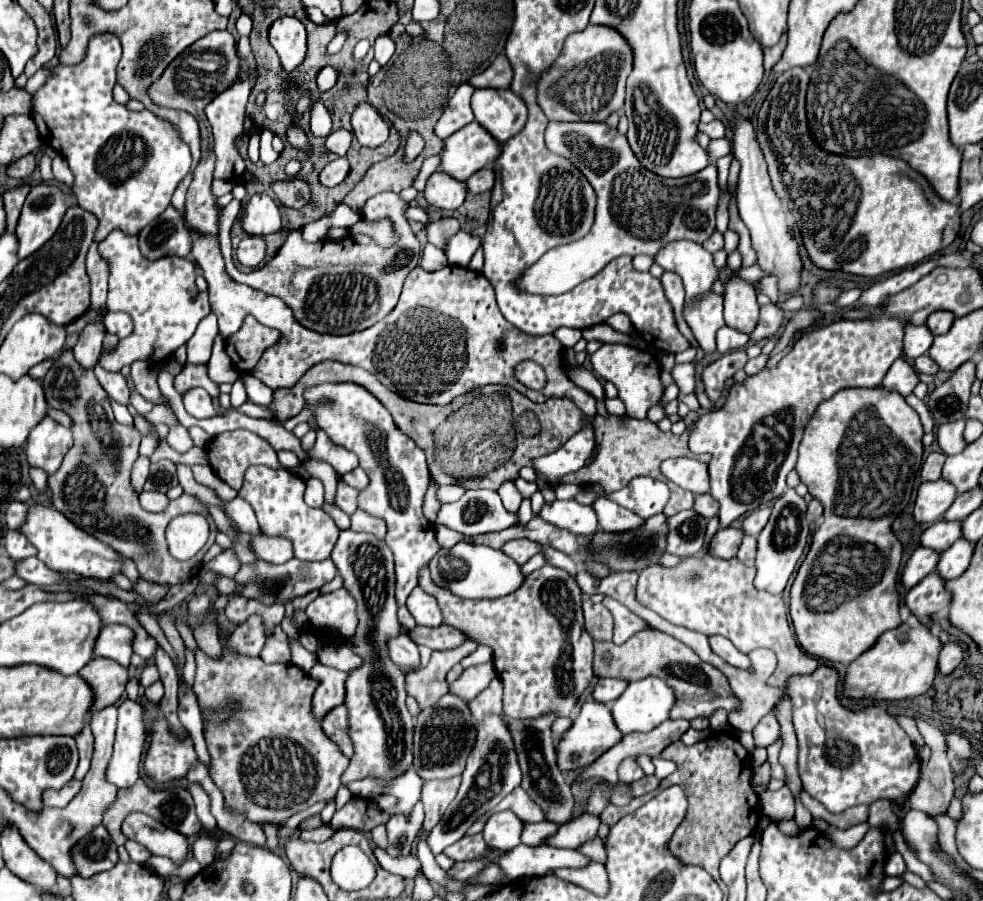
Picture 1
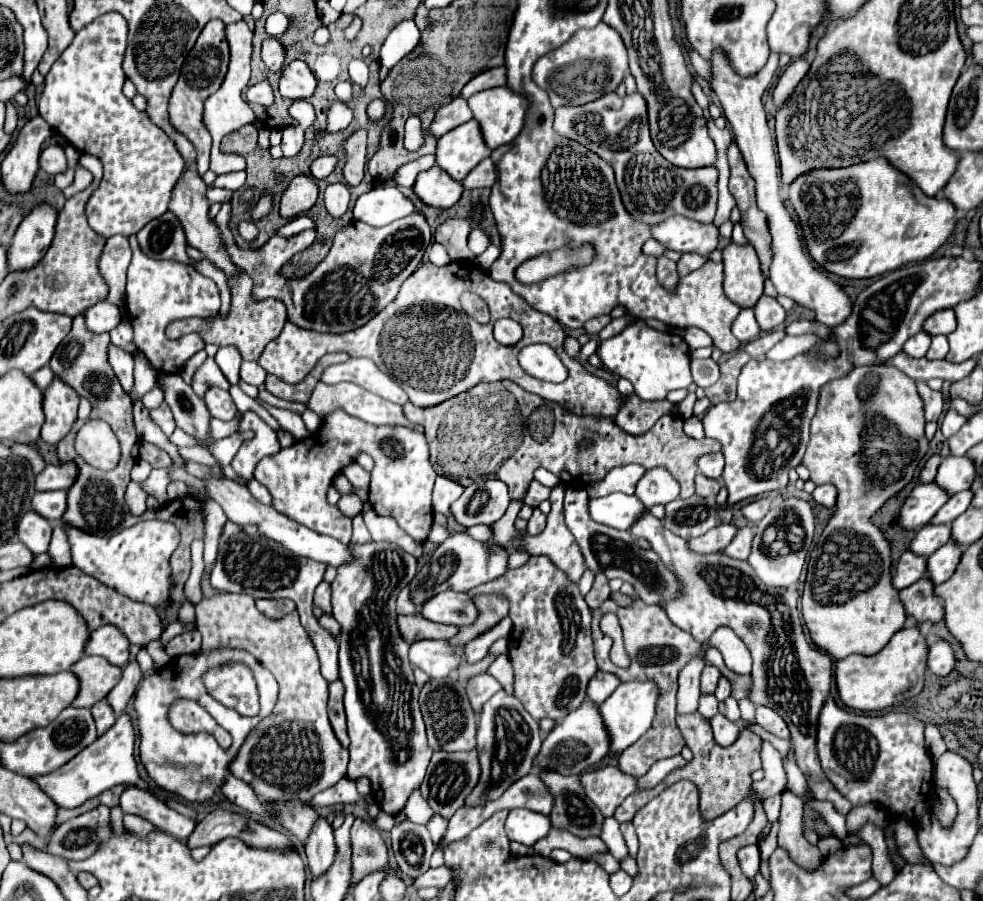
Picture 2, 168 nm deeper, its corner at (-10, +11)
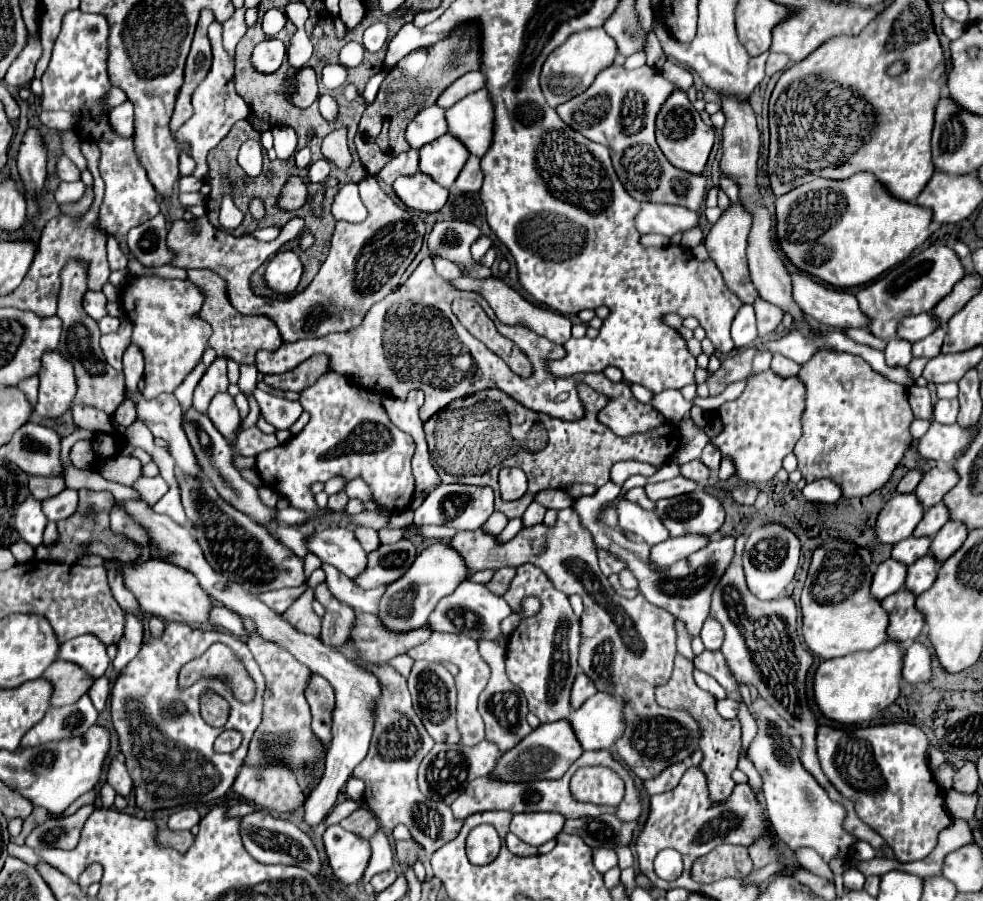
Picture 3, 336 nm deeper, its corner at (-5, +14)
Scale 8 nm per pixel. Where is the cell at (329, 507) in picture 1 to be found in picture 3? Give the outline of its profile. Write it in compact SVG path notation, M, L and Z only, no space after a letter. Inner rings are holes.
M359 527L359 529L355 529L355 537L359 537L359 541L367 553L379 547L379 537L377 537L377 531L373 531L373 529Z

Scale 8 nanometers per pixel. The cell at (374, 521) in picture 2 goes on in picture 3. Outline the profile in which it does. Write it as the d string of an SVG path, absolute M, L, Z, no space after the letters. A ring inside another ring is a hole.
M381 529L379 531L379 539L381 543L395 543L395 541L401 541L405 535L401 529Z

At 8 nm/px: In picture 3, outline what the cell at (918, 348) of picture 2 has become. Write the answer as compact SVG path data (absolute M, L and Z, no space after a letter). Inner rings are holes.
M899 337L891 339L885 347L885 357L887 357L887 365L909 365L909 361L913 359L911 355L911 343L903 341Z

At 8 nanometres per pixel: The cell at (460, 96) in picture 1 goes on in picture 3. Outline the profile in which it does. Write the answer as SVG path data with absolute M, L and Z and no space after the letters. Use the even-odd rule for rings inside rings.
M439 105L421 109L417 117L407 127L407 141L413 149L421 149L421 145L431 143L447 133L447 119L445 109Z

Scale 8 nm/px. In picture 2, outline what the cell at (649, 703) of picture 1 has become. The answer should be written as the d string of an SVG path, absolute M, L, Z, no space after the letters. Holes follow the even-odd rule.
M626 682L620 684L612 696L608 696L600 704L600 716L604 722L604 728L608 732L610 740L610 752L624 752L630 744L634 744L652 724L654 712L656 712L656 700L658 700L658 688L650 682Z

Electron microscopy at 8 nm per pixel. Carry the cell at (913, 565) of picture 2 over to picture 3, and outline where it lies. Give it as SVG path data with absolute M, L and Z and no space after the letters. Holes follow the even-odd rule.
M891 557L875 569L871 593L879 601L883 601L887 595L899 591L903 587L903 577L907 577L907 565L899 565L897 561L891 561Z

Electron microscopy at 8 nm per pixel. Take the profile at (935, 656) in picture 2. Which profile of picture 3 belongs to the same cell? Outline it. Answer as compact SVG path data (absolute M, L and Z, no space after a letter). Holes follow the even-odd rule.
M913 641L905 649L905 659L903 659L903 679L909 683L921 683L929 681L933 675L933 655L929 647L925 647L919 641Z

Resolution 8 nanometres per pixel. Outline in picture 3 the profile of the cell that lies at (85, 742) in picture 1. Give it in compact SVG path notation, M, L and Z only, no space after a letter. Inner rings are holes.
M99 677L99 679L91 685L91 689L89 689L87 695L91 697L91 701L93 701L93 705L95 705L95 709L97 709L99 713L105 709L105 703L107 703L109 693L111 693L111 687L109 687L109 679L107 679L107 677Z

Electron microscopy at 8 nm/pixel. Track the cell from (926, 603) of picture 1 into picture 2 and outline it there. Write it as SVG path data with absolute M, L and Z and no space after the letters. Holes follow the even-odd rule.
M928 576L920 578L920 582L900 590L900 602L906 610L908 616L912 616L916 620L916 624L924 624L924 622L940 622L944 616L944 608L940 604L940 600L936 600L934 588L932 584L928 584Z

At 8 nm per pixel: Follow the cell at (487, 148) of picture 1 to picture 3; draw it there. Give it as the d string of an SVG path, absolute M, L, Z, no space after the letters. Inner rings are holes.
M445 133L443 137L423 145L419 155L419 171L427 173L443 187L451 187L455 183L457 175L469 159L467 147L463 147L461 141L455 141L451 133Z

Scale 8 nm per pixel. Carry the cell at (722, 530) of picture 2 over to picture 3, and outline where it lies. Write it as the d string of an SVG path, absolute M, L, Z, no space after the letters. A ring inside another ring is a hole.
M687 535L687 537L669 537L669 541L661 541L659 545L651 547L651 561L657 567L669 567L675 561L703 549L709 543L709 537Z

